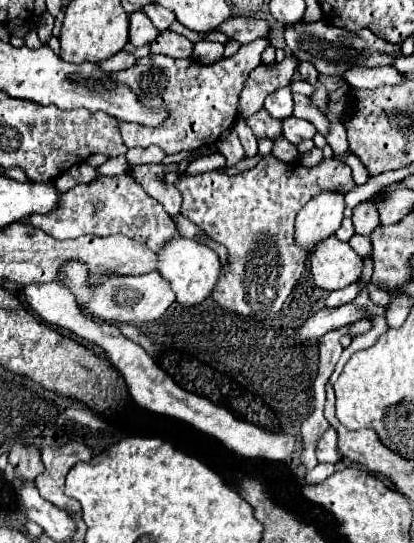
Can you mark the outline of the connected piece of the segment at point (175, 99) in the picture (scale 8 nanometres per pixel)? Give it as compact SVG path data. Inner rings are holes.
M254 40L244 44L232 58L222 58L216 64L198 64L192 58L170 58L164 54L150 54L138 60L132 68L110 74L114 80L128 84L146 106L170 106L170 118L158 130L146 130L146 126L134 126L120 122L120 134L126 148L136 146L160 146L164 154L178 154L194 150L198 146L214 144L220 134L232 128L238 116L238 98L248 74L260 64L260 54L268 46L268 40Z

